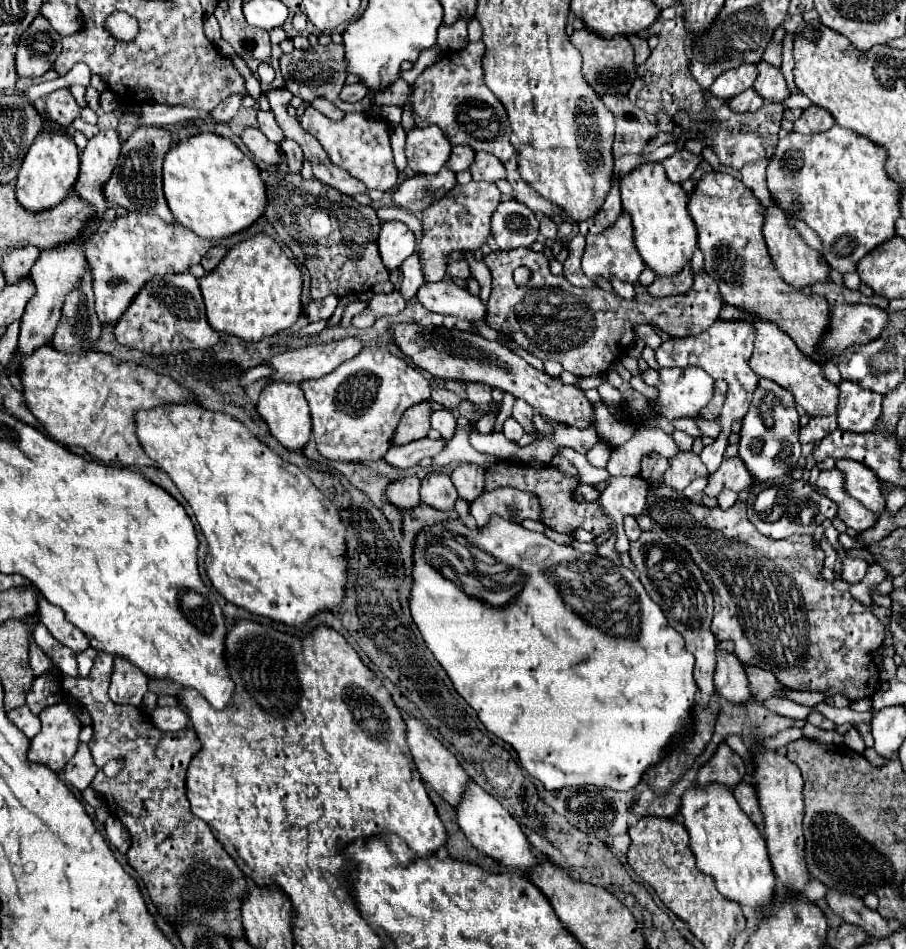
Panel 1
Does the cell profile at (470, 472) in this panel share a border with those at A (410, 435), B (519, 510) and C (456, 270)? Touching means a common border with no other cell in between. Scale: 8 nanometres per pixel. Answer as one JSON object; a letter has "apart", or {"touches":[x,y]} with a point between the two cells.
{"A":"apart","B":{"touches":[477,496]},"C":"apart"}

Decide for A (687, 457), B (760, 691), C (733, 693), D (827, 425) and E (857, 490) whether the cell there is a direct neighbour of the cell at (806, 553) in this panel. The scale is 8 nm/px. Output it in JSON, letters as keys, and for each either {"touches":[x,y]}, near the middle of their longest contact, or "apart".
{"A":{"touches":[672,486]},"B":{"touches":[770,672]},"C":{"touches":[738,659]},"D":"apart","E":"apart"}

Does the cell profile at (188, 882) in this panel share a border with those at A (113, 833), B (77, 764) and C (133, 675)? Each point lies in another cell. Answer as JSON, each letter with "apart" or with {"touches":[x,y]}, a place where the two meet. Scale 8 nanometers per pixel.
{"A":{"touches":[125,827]},"B":{"touches":[94,763]},"C":{"touches":[108,689]}}

